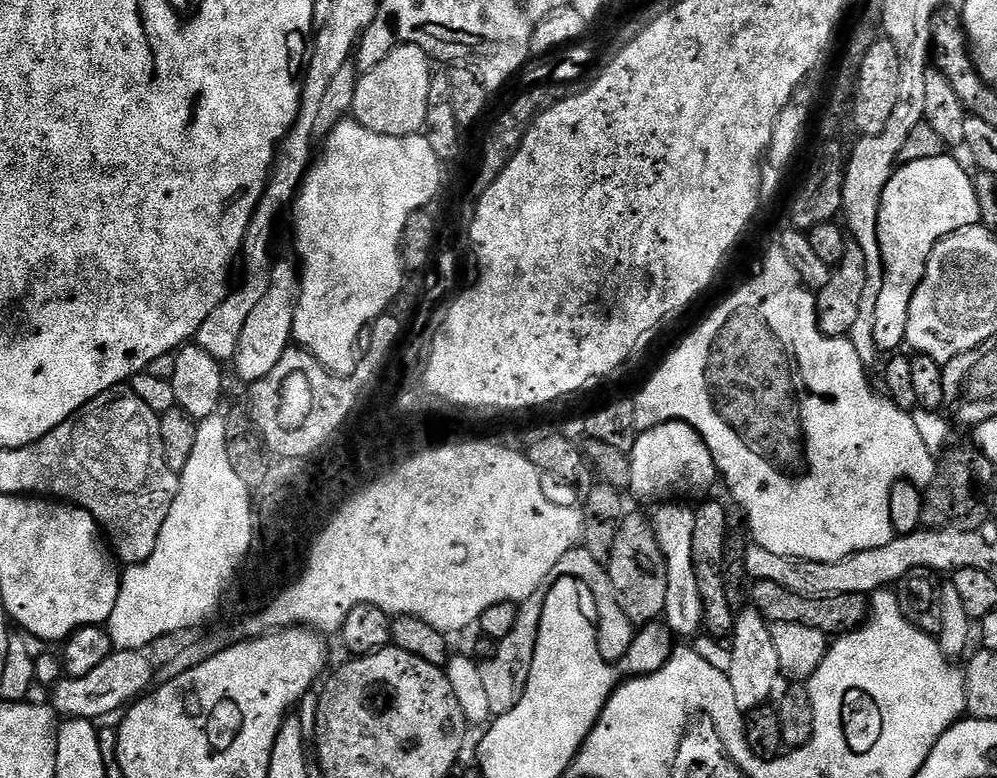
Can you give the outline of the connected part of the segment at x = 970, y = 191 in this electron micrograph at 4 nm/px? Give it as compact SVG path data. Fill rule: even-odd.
M951 154L938 158L930 158L922 162L900 164L893 171L881 196L880 209L877 216L877 236L881 246L881 256L884 262L884 280L880 293L877 295L877 306L874 325L874 338L879 351L897 351L900 344L905 343L905 322L908 318L908 302L913 298L913 292L924 277L924 268L928 265L934 246L942 238L954 234L963 228L969 228L981 223L980 203L973 177L955 160Z

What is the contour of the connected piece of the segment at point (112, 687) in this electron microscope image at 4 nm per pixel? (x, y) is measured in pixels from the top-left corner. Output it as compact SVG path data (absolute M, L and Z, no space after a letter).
M114 650L102 663L94 666L90 674L64 678L52 692L50 704L61 717L86 719L95 722L109 710L128 708L153 687L154 664L144 657L143 651L122 652Z

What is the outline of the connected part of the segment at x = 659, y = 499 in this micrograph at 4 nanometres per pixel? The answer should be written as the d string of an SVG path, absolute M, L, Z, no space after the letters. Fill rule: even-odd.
M680 420L660 423L643 429L636 438L629 460L631 486L629 493L642 502L667 503L669 500L687 500L706 493L717 483L719 472L713 454L703 437L692 425Z

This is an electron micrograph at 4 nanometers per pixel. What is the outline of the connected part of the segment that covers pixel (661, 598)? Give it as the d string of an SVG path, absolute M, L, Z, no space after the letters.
M629 511L620 523L613 538L612 552L606 563L608 577L614 586L616 595L620 597L620 605L626 614L626 618L632 620L633 625L643 626L645 624L655 624L663 617L666 610L666 590L668 589L668 567L664 561L664 555L660 549L660 543L656 537L656 532L652 528L651 519L646 515L639 516L638 513Z

